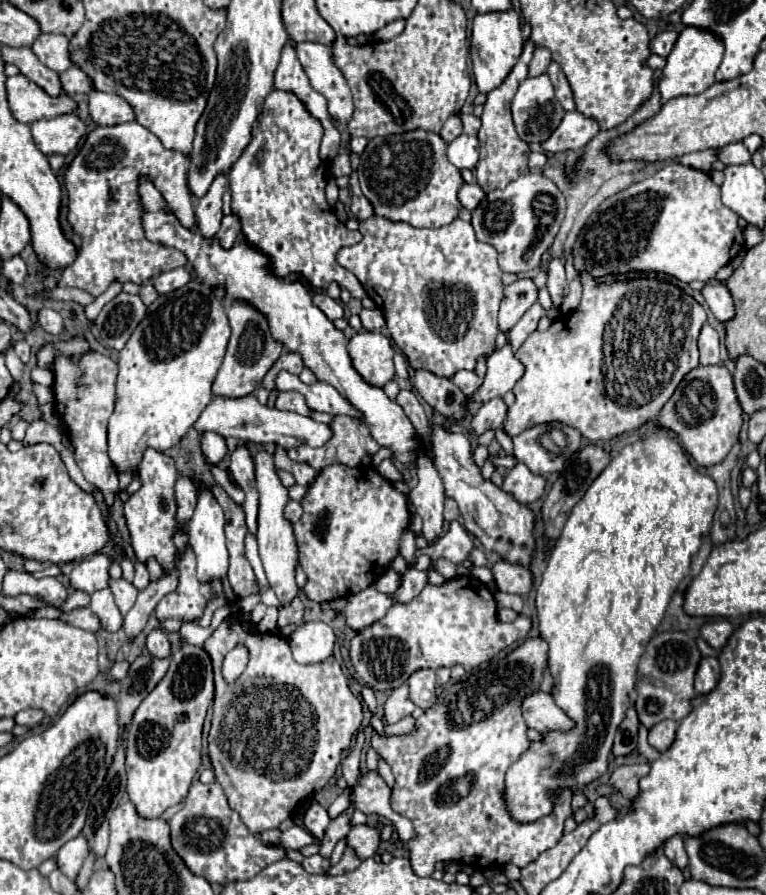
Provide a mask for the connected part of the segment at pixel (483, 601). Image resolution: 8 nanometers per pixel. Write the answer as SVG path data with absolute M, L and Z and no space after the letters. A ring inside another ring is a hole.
M455 576L443 582L441 586L425 586L423 592L417 598L413 598L409 604L393 604L383 620L361 630L351 640L351 648L349 648L351 662L367 686L375 690L393 690L403 682L407 682L407 678L419 668L437 670L441 666L451 668L455 664L461 664L465 670L471 670L481 662L491 660L495 654L499 654L503 648L511 646L513 642L523 640L531 630L531 624L533 624L531 618L525 614L519 614L519 618L513 622L501 622L497 618L497 602L493 598L493 592L475 578Z

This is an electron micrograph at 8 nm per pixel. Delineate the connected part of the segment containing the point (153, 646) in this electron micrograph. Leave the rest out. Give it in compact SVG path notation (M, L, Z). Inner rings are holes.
M155 628L149 632L147 636L147 650L157 656L157 658L165 658L171 656L171 644L167 638L167 632L163 628Z

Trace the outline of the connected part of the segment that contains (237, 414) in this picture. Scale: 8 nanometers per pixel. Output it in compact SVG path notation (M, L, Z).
M253 394L245 398L213 398L211 404L203 410L199 420L193 424L197 432L213 430L225 438L233 436L245 442L257 442L257 444L281 444L285 448L297 448L301 444L309 444L313 448L323 446L331 438L331 430L327 424L319 424L307 416L295 414L295 412L281 412L277 408L269 408L257 402Z

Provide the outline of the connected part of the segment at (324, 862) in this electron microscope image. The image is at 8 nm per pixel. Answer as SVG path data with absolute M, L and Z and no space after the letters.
M315 854L315 856L309 856L303 860L303 868L309 872L309 874L323 874L331 868L331 860L329 858L321 858L321 854Z

